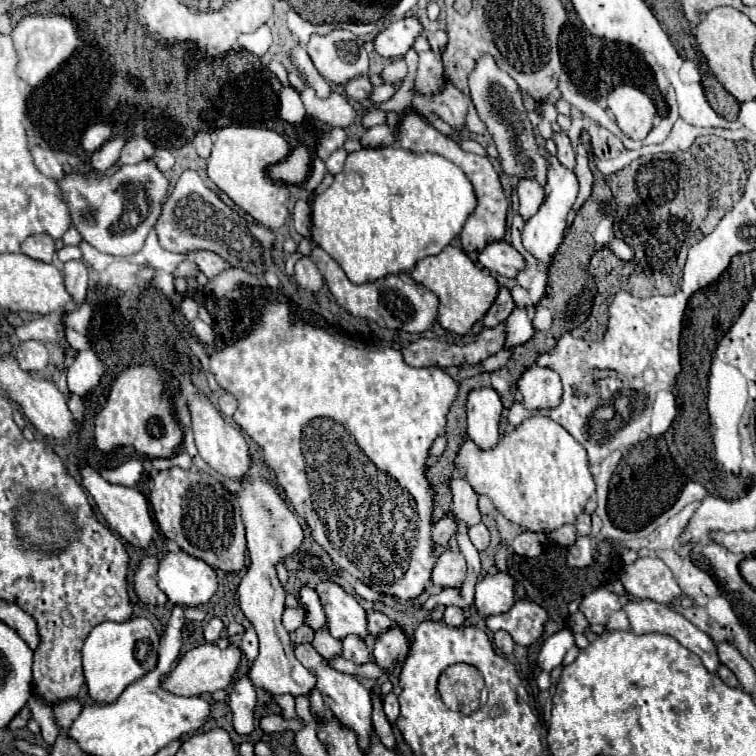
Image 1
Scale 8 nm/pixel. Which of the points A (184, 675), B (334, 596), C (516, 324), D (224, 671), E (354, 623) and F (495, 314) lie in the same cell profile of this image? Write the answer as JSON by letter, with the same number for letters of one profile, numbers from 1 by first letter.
{"A":1,"B":2,"C":3,"D":1,"E":2,"F":4}

